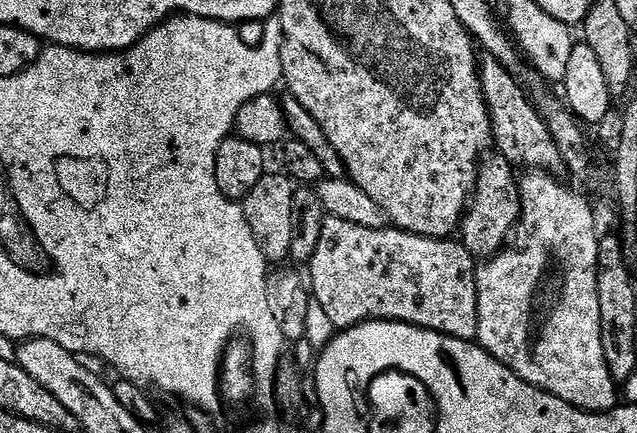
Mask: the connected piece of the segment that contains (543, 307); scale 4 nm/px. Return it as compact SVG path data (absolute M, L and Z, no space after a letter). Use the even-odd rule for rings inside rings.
M537 164L512 167L511 181L515 183L515 207L517 216L523 219L523 229L512 248L500 247L491 257L474 261L471 270L475 295L474 347L535 392L543 392L588 414L607 412L616 407L619 392L603 356L597 310L597 213L578 181L568 183Z

